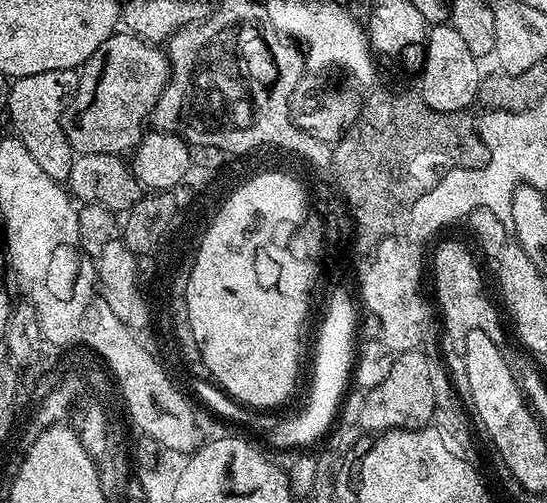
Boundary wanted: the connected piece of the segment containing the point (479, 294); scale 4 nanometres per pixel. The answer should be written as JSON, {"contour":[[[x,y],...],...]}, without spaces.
{"contour":[[[445,242],[442,244],[441,247],[438,248],[437,251],[434,252],[433,254],[433,282],[435,285],[437,285],[437,302],[439,305],[441,305],[442,316],[445,317],[445,334],[447,337],[450,338],[451,341],[453,341],[453,344],[460,343],[462,340],[464,340],[465,337],[467,336],[467,332],[471,332],[472,330],[482,330],[483,332],[487,332],[487,336],[491,336],[491,340],[495,340],[495,344],[497,346],[504,347],[506,345],[505,330],[503,327],[501,327],[502,315],[499,313],[499,310],[498,310],[499,315],[497,315],[496,308],[493,307],[491,303],[489,303],[489,298],[487,295],[485,295],[485,286],[483,283],[481,283],[481,270],[479,267],[477,267],[477,262],[475,259],[473,259],[472,252],[469,251],[468,248],[465,247],[463,243]]]}

